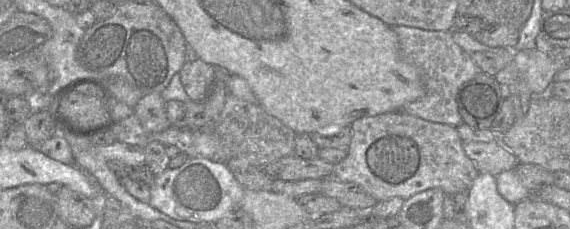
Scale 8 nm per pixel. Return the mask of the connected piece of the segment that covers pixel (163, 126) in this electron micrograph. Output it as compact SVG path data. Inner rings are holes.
M159 93L143 96L133 110L148 134L161 133L171 126L166 113L166 102Z

